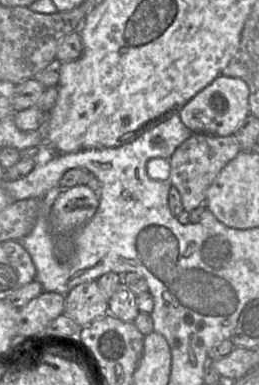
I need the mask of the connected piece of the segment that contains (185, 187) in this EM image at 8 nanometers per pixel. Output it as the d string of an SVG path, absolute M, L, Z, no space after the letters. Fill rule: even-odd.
M193 133L171 156L169 181L181 196L184 211L191 212L200 205L205 205L207 189L221 170L241 151L233 135L217 136Z

